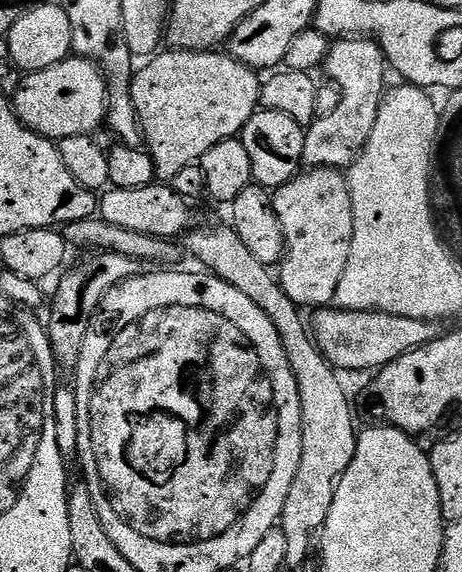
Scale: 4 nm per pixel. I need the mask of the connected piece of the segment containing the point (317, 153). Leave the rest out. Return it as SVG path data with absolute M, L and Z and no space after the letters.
M340 38L329 47L322 68L328 71L327 79L340 89L342 102L338 102L338 110L334 110L334 114L319 117L307 125L304 164L308 168L348 170L366 146L374 130L374 122L378 122L380 103L386 95L384 51L371 38Z

